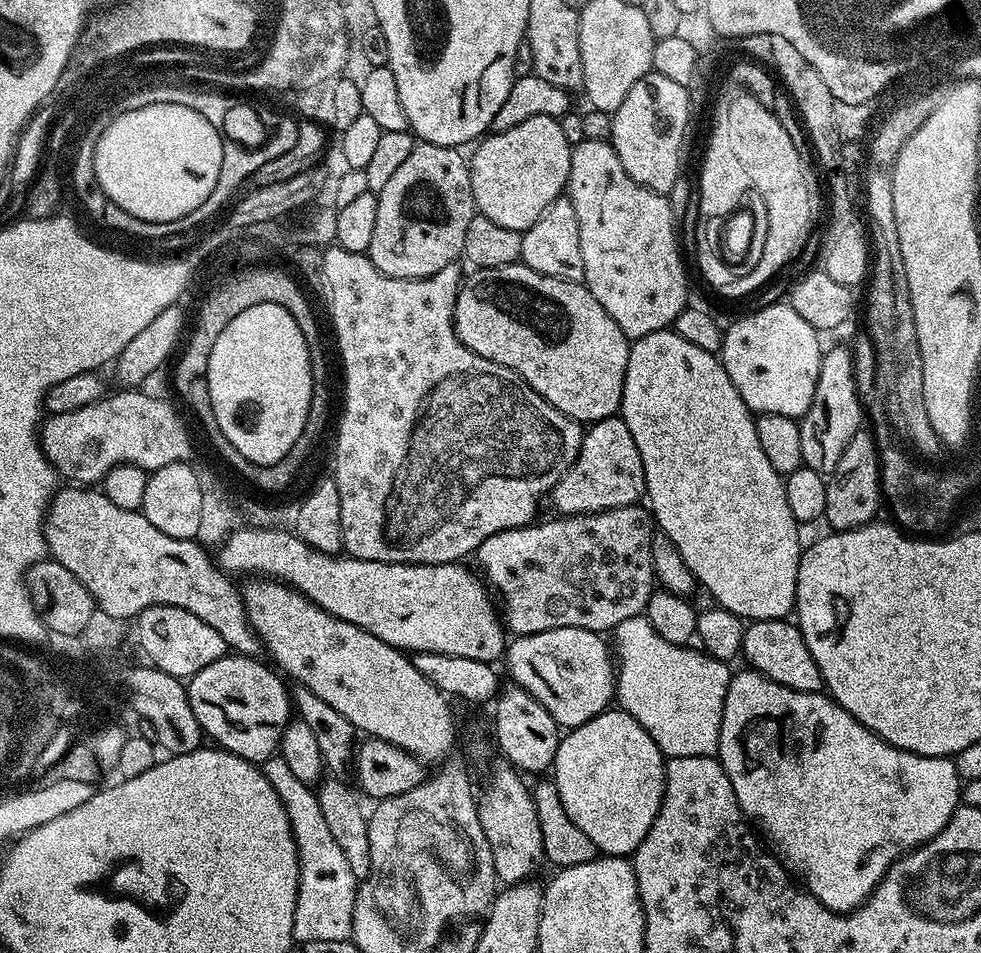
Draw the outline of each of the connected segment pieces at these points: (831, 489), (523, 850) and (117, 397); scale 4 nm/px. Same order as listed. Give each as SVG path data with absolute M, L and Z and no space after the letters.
M861 430L850 438L838 466L827 477L826 510L823 519L828 520L828 528L837 532L849 532L877 519L876 511L882 508L880 490L880 450L876 447L876 437L871 431Z
M499 762L488 772L488 781L484 784L484 793L478 796L482 834L486 834L486 842L490 842L490 854L494 858L496 879L501 885L521 884L523 880L533 875L539 864L544 860L542 846L542 830L538 826L538 810L534 810L532 788L524 785L525 777L507 762Z
M119 389L98 403L62 414L50 414L41 425L38 439L44 456L69 483L92 486L122 464L133 464L146 473L162 466L191 461L192 440L180 416L164 400L147 396L144 390Z

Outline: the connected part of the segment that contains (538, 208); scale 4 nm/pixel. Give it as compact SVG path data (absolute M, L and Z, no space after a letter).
M555 116L526 118L526 122L510 126L510 130L485 135L475 145L476 153L470 156L468 170L477 213L490 218L490 222L498 222L498 226L506 226L506 230L523 234L527 228L534 226L534 222L538 222L538 218L542 218L542 214L559 196L565 195L573 147L566 142L566 134L562 134L562 126Z

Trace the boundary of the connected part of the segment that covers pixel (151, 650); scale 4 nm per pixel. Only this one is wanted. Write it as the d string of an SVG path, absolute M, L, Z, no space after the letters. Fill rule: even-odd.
M150 606L135 617L136 632L140 635L140 646L149 656L151 667L160 668L166 674L190 678L201 672L210 662L218 662L228 651L228 643L214 630L206 626L198 614L182 610L178 606Z

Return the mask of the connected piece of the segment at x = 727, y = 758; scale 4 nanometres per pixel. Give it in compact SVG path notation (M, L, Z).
M737 671L733 675L730 686L726 690L726 706L722 710L720 751L718 753L720 765L730 778L730 786L734 786L734 798L738 798L741 813L749 821L756 820L755 827L759 829L762 836L762 831L764 831L763 839L765 841L768 839L772 843L770 848L776 859L788 869L789 873L803 885L811 896L818 898L818 902L822 902L822 906L826 906L837 914L853 912L872 895L873 890L880 885L881 878L901 856L906 856L913 848L919 848L920 845L933 840L944 829L946 822L950 822L950 818L957 808L961 807L962 781L956 769L955 759L947 756L919 756L913 752L890 746L881 736L874 734L866 726L862 726L862 722L858 722L849 712L842 710L842 706L838 706L835 700L823 691L790 690L786 686L766 678L761 672L743 671Z

